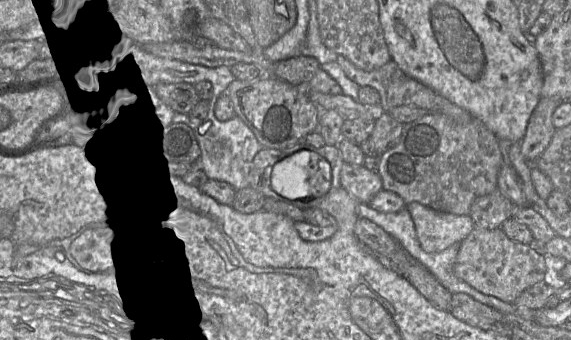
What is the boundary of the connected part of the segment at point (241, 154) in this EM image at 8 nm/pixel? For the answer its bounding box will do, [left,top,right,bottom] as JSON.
[174,98,262,190]

